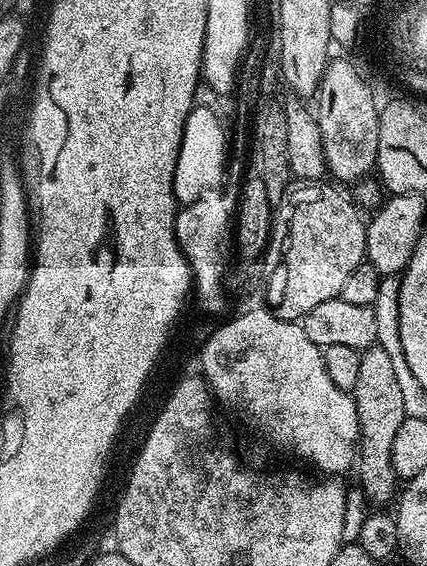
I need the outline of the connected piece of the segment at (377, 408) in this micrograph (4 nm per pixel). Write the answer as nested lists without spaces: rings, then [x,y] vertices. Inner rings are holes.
[[[376,343],[370,348],[361,350],[360,371],[352,390],[359,419],[359,437],[356,452],[356,469],[358,467],[357,484],[367,502],[382,507],[390,496],[395,496],[396,478],[392,467],[392,442],[396,439],[396,431],[400,431],[400,423],[404,423],[406,404],[404,394],[396,380],[396,370],[392,368],[392,355],[384,351]]]

